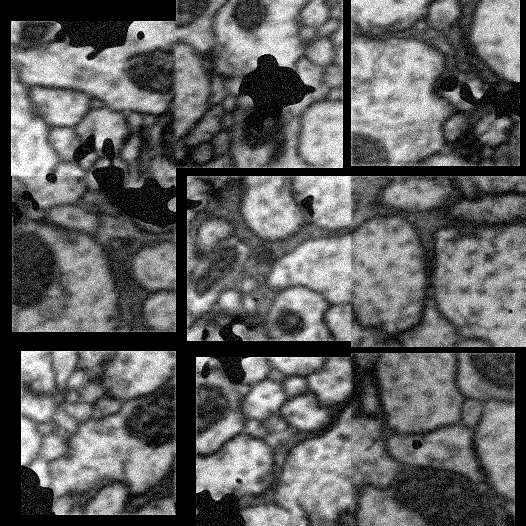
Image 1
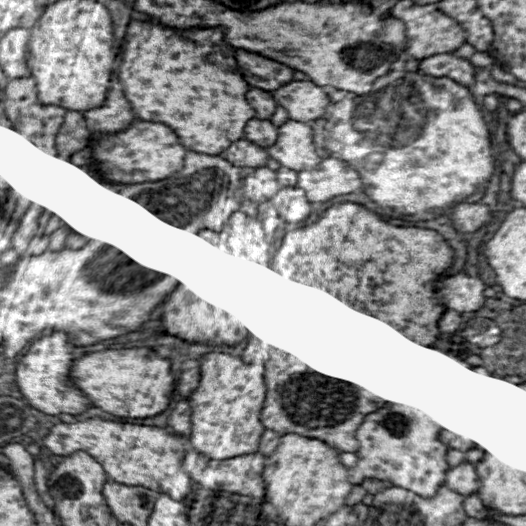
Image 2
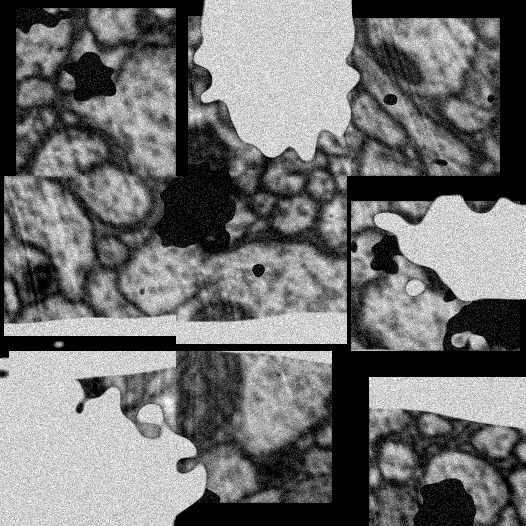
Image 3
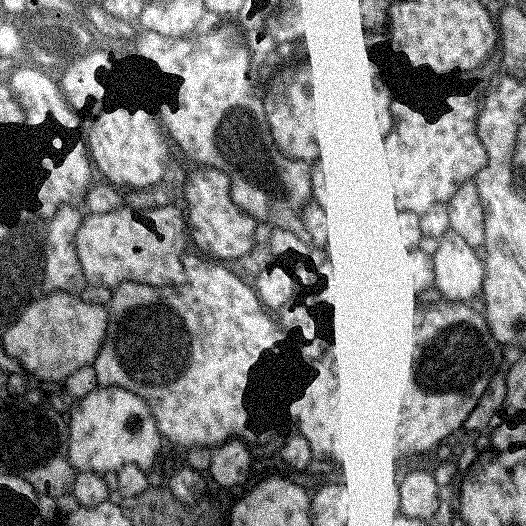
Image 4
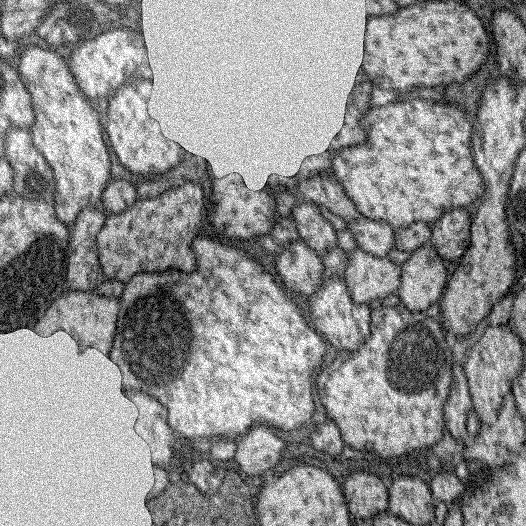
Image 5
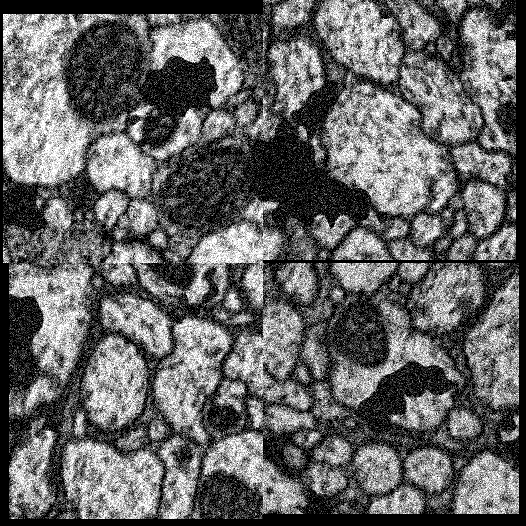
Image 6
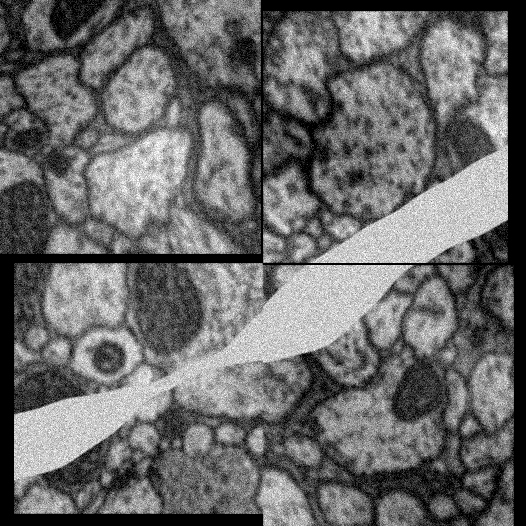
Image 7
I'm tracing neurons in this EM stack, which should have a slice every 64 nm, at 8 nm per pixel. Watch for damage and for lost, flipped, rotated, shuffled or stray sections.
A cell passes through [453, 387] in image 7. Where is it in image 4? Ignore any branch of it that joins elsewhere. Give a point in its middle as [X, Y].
[491, 401]

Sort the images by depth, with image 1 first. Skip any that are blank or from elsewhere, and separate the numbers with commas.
1, 2, 4, 5, 3, 6, 7

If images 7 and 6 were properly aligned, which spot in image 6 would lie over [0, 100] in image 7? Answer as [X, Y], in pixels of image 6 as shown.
[251, 363]

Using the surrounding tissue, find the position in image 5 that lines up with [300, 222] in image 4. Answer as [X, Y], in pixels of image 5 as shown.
[325, 203]

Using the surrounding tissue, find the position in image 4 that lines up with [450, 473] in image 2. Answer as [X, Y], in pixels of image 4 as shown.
[93, 480]

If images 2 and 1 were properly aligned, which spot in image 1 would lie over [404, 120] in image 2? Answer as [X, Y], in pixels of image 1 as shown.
[33, 272]

